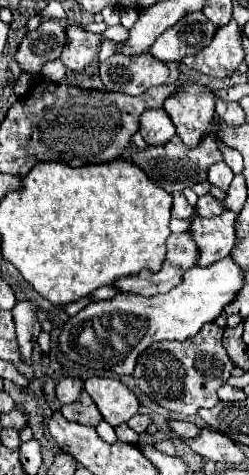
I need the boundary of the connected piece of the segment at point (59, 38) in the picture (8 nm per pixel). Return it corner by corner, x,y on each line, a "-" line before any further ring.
44,20
34,32
28,32
22,40
16,60
26,72
38,74
50,60
60,58
66,46
66,26
60,20

